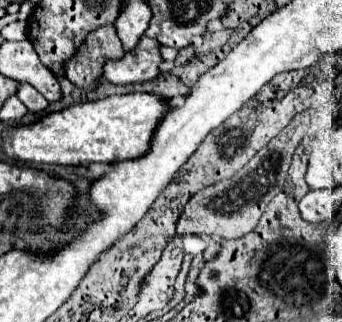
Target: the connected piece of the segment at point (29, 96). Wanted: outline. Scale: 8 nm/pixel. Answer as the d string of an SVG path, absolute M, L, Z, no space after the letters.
M21 84L19 86L17 98L27 106L29 112L43 112L49 106L49 102L33 86L29 86L29 84Z

